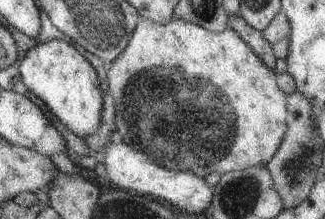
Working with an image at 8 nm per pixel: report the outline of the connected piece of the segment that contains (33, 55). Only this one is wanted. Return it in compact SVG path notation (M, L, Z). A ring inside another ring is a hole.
M54 39L29 48L18 64L18 72L24 86L44 103L55 122L64 124L79 137L96 132L103 109L99 78L96 78L88 56L71 42Z

